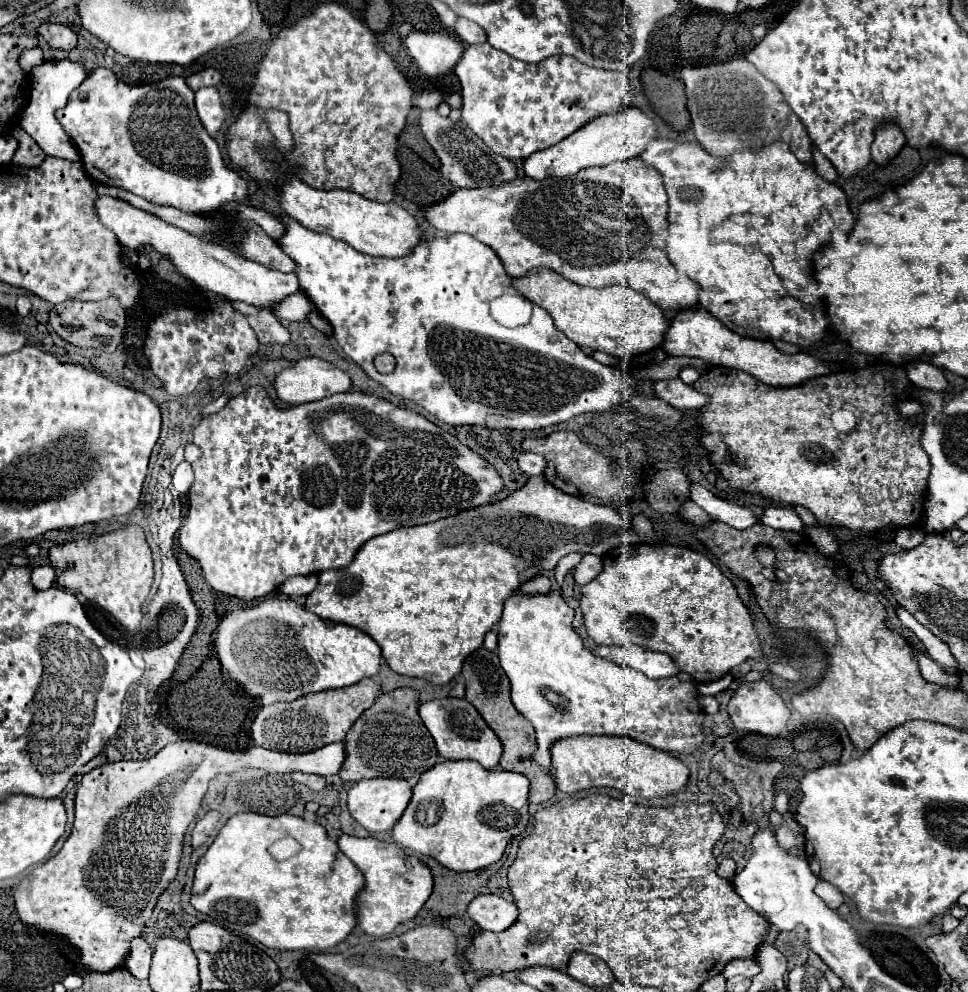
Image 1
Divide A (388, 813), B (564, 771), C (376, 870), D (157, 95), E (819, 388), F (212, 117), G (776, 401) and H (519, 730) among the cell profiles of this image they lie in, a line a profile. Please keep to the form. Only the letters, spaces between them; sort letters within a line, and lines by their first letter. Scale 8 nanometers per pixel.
A
B
C
D
E G
F
H

